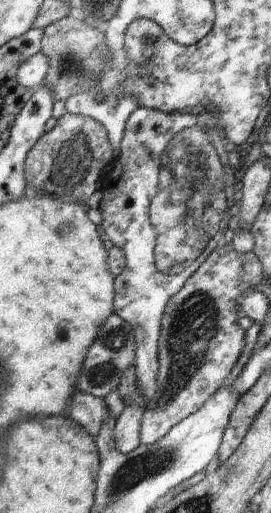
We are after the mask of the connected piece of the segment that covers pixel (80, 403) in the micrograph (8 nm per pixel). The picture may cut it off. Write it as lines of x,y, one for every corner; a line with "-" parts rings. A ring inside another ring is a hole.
79,391
72,397
69,417
93,437
99,433
107,413
108,407
103,398

